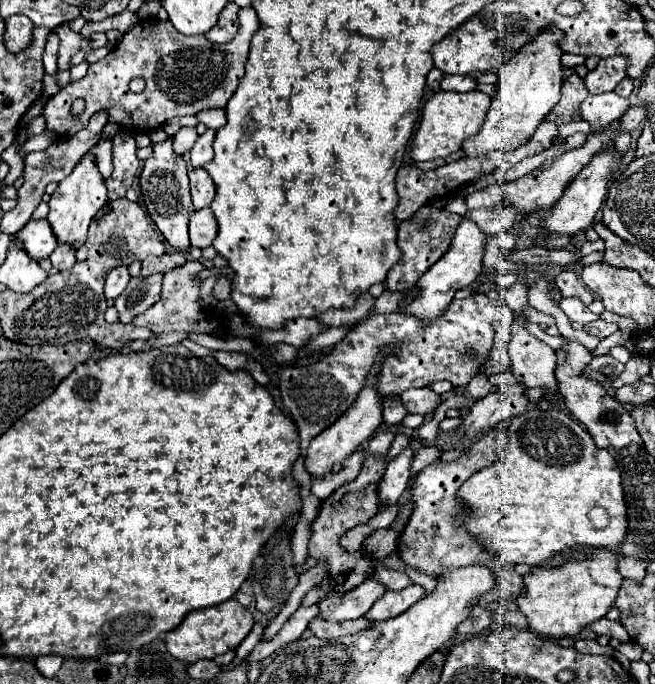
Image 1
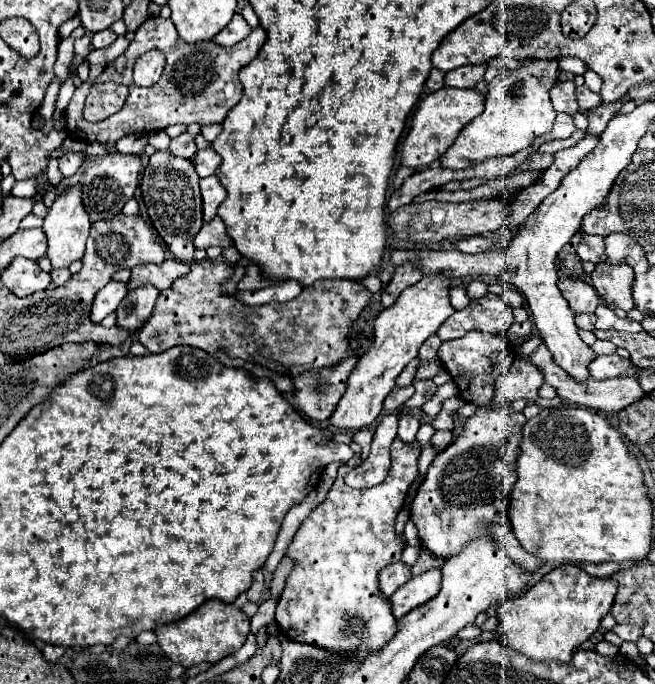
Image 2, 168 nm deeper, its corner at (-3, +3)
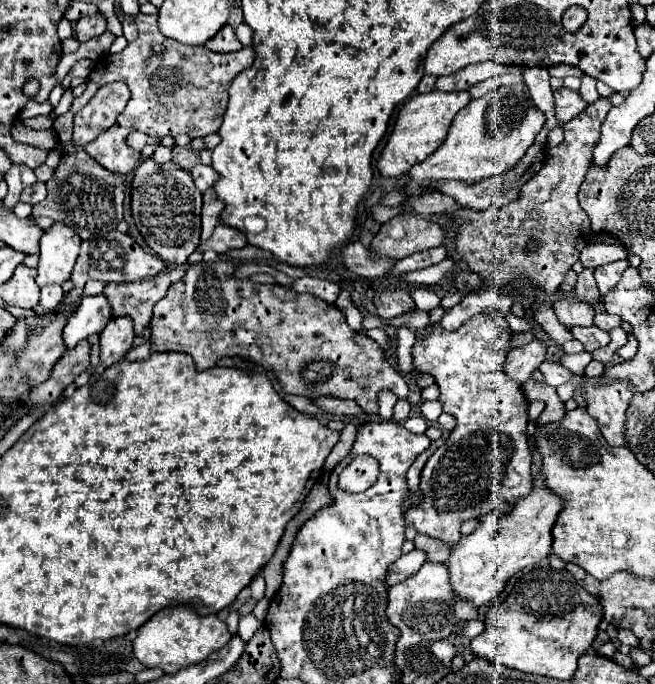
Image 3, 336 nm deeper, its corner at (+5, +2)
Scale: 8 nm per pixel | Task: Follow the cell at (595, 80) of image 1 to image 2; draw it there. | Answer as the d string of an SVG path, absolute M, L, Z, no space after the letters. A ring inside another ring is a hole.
M587 86L577 88L577 102L581 108L595 108L599 104L599 94L591 92Z

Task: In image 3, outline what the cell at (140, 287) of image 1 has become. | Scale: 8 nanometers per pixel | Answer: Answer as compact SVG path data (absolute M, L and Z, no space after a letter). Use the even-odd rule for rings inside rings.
M127 317L111 319L101 333L101 343L99 343L101 365L111 367L119 363L133 347L133 337L135 337L133 325L131 321L127 321Z

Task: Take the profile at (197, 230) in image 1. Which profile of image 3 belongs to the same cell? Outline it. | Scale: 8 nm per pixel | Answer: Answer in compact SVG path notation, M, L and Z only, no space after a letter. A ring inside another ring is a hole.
M219 223L217 229L215 229L215 233L213 233L213 237L211 237L211 241L201 243L199 245L199 251L211 249L215 253L229 253L231 249L241 249L245 245L247 245L245 233L241 233L239 229L233 229L229 225Z

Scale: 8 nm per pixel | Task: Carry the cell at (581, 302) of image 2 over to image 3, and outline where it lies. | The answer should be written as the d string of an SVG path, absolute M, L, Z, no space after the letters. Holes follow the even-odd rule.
M567 299L567 301L557 301L553 305L555 309L555 315L557 319L567 327L575 327L575 325L583 325L583 327L589 327L593 325L593 317L595 317L595 309L591 305L585 305L583 301L573 301L573 299Z

